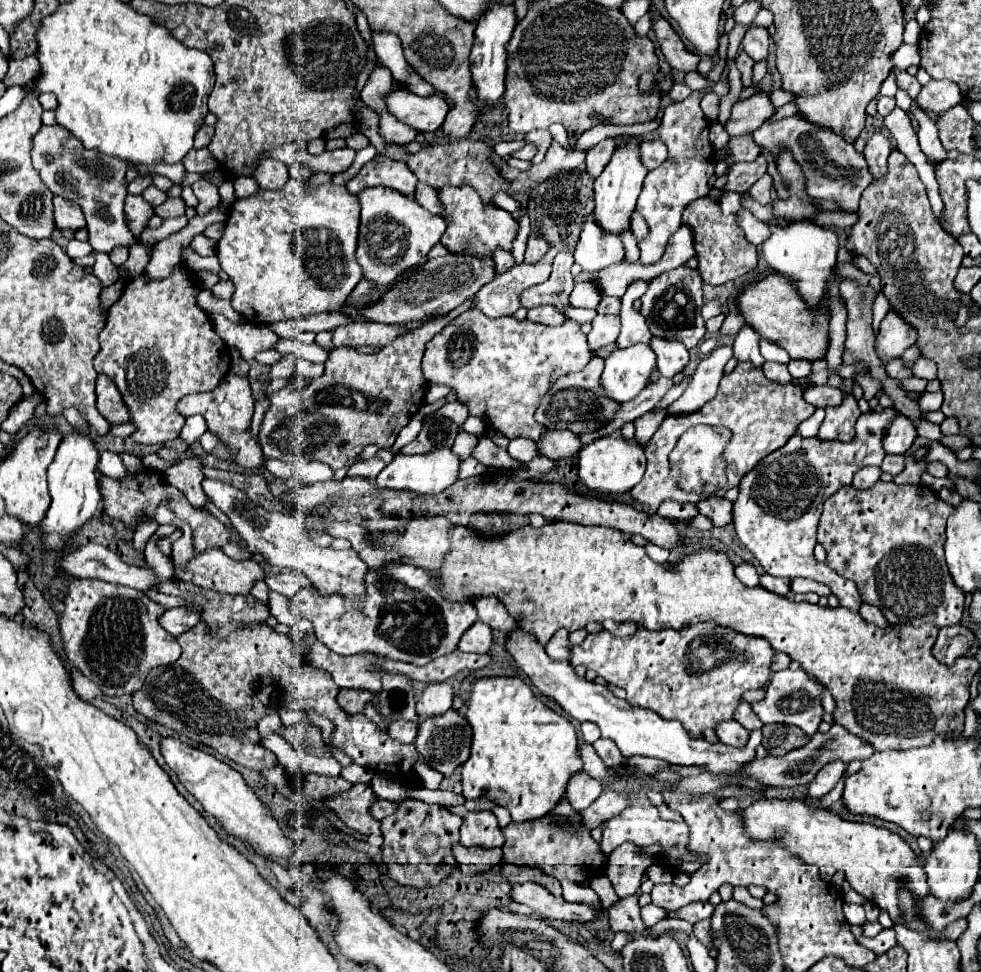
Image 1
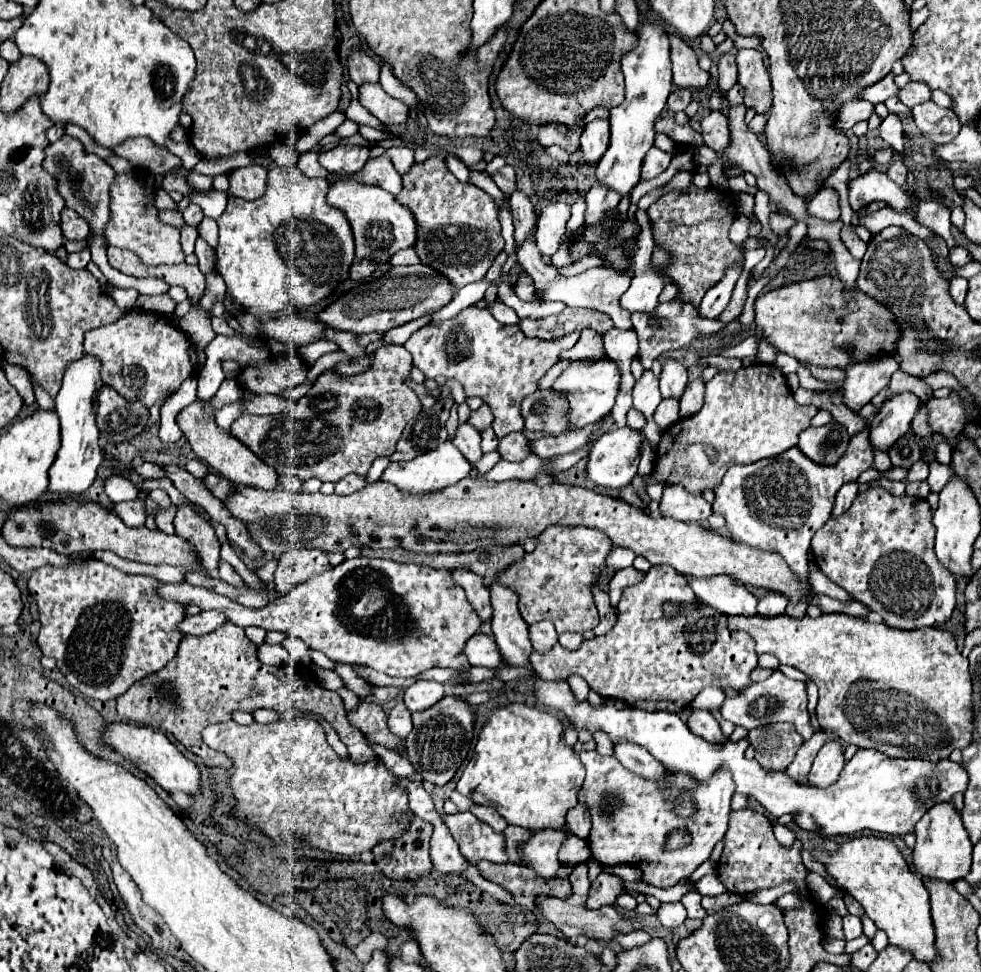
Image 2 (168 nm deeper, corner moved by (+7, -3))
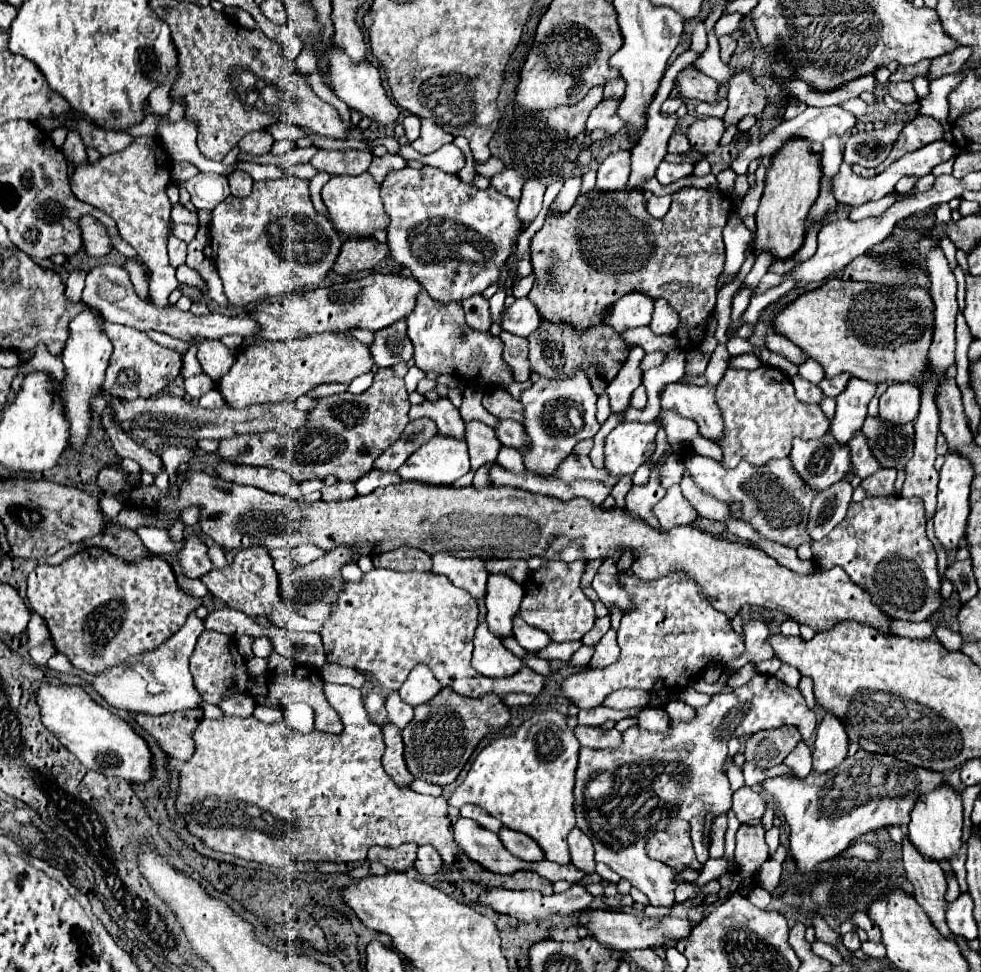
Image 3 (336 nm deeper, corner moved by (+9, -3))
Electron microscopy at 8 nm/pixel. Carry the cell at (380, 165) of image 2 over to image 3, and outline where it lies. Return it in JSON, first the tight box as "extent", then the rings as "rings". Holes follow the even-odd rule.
{"extent":[369,154,407,184],"rings":[[[385,154],[385,156],[381,156],[381,158],[373,158],[373,162],[371,162],[371,166],[369,166],[369,172],[371,172],[371,176],[375,176],[375,180],[379,180],[379,184],[381,184],[389,172],[401,170],[401,168],[405,168],[405,164],[407,164],[407,162],[405,162],[401,156],[397,156],[397,154]]]}

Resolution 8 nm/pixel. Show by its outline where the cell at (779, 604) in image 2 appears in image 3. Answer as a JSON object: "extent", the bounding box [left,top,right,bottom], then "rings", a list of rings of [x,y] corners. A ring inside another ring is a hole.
{"extent":[725,620,773,672],"rings":[[[749,620],[743,624],[743,634],[745,634],[745,644],[747,652],[735,660],[735,664],[725,666],[725,672],[735,672],[747,662],[763,662],[773,658],[773,648],[767,642],[769,636],[769,620]]]}

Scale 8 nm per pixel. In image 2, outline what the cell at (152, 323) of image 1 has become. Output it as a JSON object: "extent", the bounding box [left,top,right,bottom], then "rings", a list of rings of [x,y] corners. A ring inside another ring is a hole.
{"extent":[85,310,195,408],"rings":[[[139,310],[127,312],[121,320],[85,332],[85,352],[103,362],[101,378],[127,400],[141,400],[151,408],[167,392],[175,392],[181,382],[195,374],[189,362],[187,336],[171,326],[171,318],[163,314],[147,314]]]}

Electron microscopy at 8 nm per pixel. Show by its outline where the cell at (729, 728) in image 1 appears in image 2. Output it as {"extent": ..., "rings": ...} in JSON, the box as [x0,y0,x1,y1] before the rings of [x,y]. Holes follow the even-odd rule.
{"extent":[687,710,727,742],"rings":[[[693,710],[691,716],[687,718],[687,726],[695,736],[699,736],[707,742],[727,742],[717,720],[707,710]]]}

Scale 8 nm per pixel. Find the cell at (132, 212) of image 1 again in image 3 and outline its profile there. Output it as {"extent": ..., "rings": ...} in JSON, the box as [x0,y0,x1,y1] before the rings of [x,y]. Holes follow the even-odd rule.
{"extent":[71,138,179,308],"rings":[[[135,138],[135,142],[125,150],[109,154],[95,164],[75,168],[71,180],[71,190],[79,200],[93,204],[117,222],[121,236],[135,248],[137,256],[151,270],[151,302],[159,308],[169,308],[169,295],[179,286],[179,282],[167,256],[171,202],[165,188],[171,180],[171,162],[163,146],[159,146],[155,138]]]}

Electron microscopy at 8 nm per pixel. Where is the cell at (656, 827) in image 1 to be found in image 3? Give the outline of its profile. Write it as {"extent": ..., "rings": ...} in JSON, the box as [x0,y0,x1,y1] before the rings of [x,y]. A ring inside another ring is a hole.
{"extent":[575,674,817,907],"rings":[[[759,674],[759,676],[755,676],[755,678],[753,678],[749,684],[745,684],[745,686],[739,686],[739,688],[729,690],[729,692],[715,694],[715,696],[711,698],[711,702],[709,702],[705,708],[699,708],[699,710],[697,710],[697,718],[695,718],[691,724],[675,724],[675,722],[673,722],[671,732],[669,732],[667,736],[661,736],[661,734],[655,734],[655,732],[643,732],[643,730],[631,726],[631,728],[627,728],[627,730],[623,732],[623,748],[617,748],[617,750],[593,750],[593,748],[581,748],[581,750],[579,750],[577,782],[575,782],[575,812],[577,812],[577,826],[579,826],[579,828],[581,828],[581,830],[593,840],[595,860],[607,864],[607,866],[609,866],[611,870],[615,870],[621,878],[629,880],[635,888],[639,888],[643,894],[647,894],[647,898],[649,898],[651,905],[662,907],[671,907],[675,905],[677,878],[697,878],[699,872],[697,872],[695,868],[689,868],[689,866],[683,868],[683,870],[679,872],[679,870],[671,868],[669,864],[659,864],[659,862],[651,860],[651,858],[647,856],[647,852],[645,852],[645,844],[649,842],[649,838],[651,838],[657,830],[663,830],[669,822],[673,822],[673,820],[687,820],[687,822],[691,824],[691,836],[693,836],[693,844],[695,844],[695,852],[697,852],[697,856],[699,856],[699,862],[705,864],[705,862],[709,860],[709,832],[711,832],[711,824],[713,824],[713,820],[715,820],[717,816],[723,816],[723,814],[727,814],[727,812],[731,810],[731,796],[733,796],[733,790],[731,790],[731,784],[729,784],[727,774],[723,772],[723,764],[725,764],[725,759],[728,757],[727,743],[729,738],[731,738],[731,736],[753,734],[753,732],[763,730],[763,728],[779,728],[779,726],[787,726],[787,724],[789,724],[789,726],[795,726],[795,728],[801,732],[803,740],[809,740],[811,734],[813,734],[815,728],[817,728],[817,718],[815,718],[815,714],[807,708],[805,698],[803,698],[803,694],[799,692],[799,688],[791,688],[791,686],[787,686],[787,684],[785,684],[783,680],[779,680],[777,676],[765,676],[765,674]]]}

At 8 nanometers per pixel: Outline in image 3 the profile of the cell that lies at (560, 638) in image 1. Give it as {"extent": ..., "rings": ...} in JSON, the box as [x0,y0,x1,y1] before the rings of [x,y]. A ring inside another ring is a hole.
{"extent":[513,616,551,652],"rings":[[[515,616],[515,620],[513,620],[513,632],[515,632],[515,640],[523,648],[527,648],[529,652],[537,652],[537,650],[541,650],[541,646],[545,648],[551,642],[547,632],[539,630],[539,628],[523,622],[523,620],[519,620],[519,616]]]}

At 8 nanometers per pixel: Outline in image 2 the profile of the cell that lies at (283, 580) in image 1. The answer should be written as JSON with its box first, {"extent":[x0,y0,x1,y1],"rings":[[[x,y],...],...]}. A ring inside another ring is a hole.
{"extent":[275,550,327,594],"rings":[[[293,550],[279,558],[275,570],[275,588],[285,594],[297,584],[305,582],[309,576],[317,576],[327,570],[327,556],[321,550]]]}

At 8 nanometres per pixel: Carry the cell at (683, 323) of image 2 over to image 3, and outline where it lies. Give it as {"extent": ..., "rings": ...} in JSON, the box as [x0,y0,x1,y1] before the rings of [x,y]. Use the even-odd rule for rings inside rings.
{"extent":[607,348,645,412],"rings":[[[635,348],[629,352],[627,362],[615,376],[615,380],[607,386],[607,394],[611,400],[611,412],[623,412],[629,406],[631,392],[641,384],[643,370],[639,368],[645,352],[641,348]]]}

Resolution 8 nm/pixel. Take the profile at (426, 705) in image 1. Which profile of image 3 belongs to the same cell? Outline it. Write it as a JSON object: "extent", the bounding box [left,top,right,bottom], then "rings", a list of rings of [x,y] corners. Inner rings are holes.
{"extent":[399,664,443,706],"rings":[[[419,664],[411,670],[409,678],[403,682],[403,686],[399,690],[399,696],[405,704],[419,706],[419,704],[429,702],[441,688],[443,686],[433,676],[433,672],[425,664]]]}

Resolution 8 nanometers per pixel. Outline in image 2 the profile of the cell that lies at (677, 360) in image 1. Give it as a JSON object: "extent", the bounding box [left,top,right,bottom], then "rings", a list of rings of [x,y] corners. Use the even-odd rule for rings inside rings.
{"extent":[659,358,687,400],"rings":[[[667,358],[663,364],[661,380],[659,380],[659,390],[663,398],[675,398],[681,400],[683,392],[687,388],[687,370],[683,364],[679,364],[673,358]]]}

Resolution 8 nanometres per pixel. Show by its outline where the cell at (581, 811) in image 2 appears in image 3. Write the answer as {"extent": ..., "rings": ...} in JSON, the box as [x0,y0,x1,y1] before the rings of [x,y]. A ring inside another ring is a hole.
{"extent":[569,826,595,874],"rings":[[[577,826],[569,832],[569,850],[571,850],[571,862],[583,870],[585,874],[595,872],[595,860],[593,860],[593,842],[587,834],[583,834]]]}

